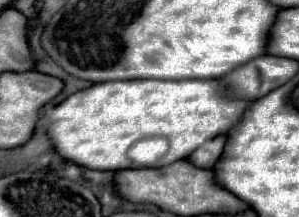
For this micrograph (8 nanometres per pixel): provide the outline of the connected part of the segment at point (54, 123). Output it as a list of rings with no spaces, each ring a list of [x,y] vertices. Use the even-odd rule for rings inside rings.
[[[117,80],[93,84],[65,98],[45,114],[45,132],[55,152],[69,162],[91,170],[163,167],[187,158],[203,142],[227,134],[239,122],[249,102],[223,96],[217,80]]]

